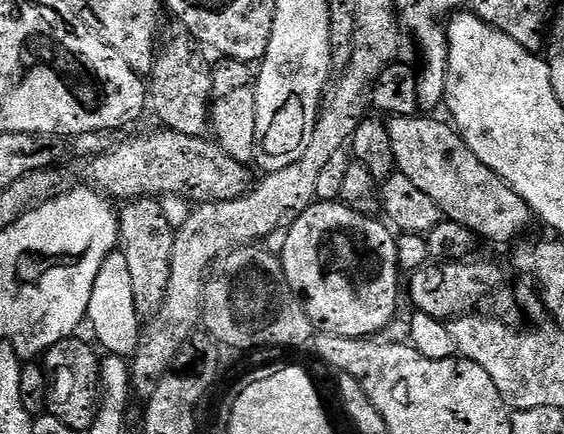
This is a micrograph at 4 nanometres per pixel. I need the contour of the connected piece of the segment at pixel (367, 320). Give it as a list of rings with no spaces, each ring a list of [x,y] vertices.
[[[316,201],[285,232],[286,240],[282,243],[282,251],[280,250],[284,277],[295,295],[302,300],[302,306],[305,307],[308,317],[314,322],[315,328],[321,334],[348,337],[349,339],[368,339],[377,336],[379,334],[377,331],[384,330],[393,321],[394,314],[398,311],[398,275],[400,276],[398,241],[395,232],[381,218],[379,218],[380,220],[374,218],[378,217],[373,214],[362,215],[358,211],[353,211],[341,201]]]

